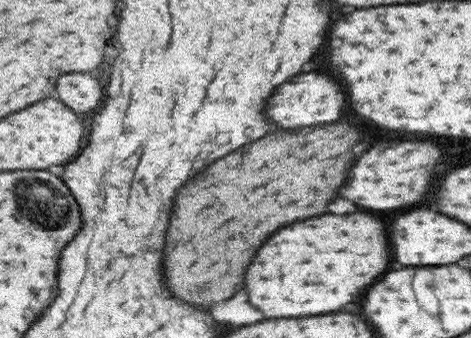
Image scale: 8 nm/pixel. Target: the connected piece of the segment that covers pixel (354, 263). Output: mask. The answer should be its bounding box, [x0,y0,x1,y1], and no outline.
[247,212,389,318]

